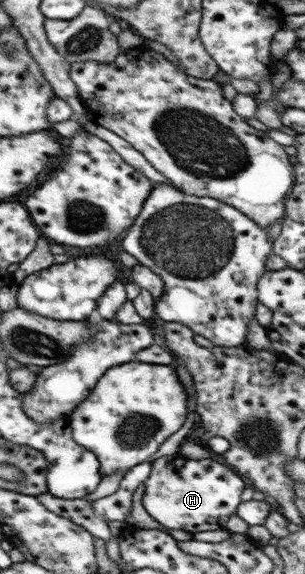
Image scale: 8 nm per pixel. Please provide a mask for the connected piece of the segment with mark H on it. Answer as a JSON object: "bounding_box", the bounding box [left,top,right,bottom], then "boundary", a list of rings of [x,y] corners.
{"bounding_box":[141,455,247,532],"boundary":[[[176,455],[161,456],[152,463],[141,502],[143,508],[169,530],[198,532],[225,529],[230,516],[236,514],[247,481],[227,464],[210,458],[191,460]]]}

